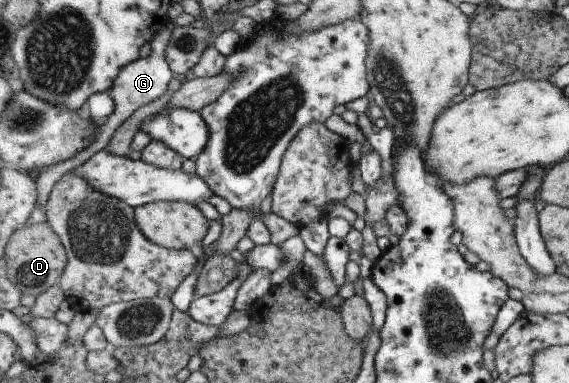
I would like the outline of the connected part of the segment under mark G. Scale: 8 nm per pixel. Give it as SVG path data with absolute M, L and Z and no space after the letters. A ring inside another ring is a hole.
M174 22L164 27L155 36L155 39L150 42L150 55L145 58L140 57L135 63L124 66L123 70L118 75L118 78L116 78L114 86L112 86L112 89L109 91L110 97L114 102L113 111L104 118L102 125L99 127L99 132L95 134L95 138L90 145L78 152L72 158L48 166L42 173L38 174L36 180L36 184L38 184L38 202L36 202L36 204L40 204L41 206L44 204L46 206L49 195L60 177L77 166L80 166L80 164L84 164L84 162L86 162L86 160L92 157L96 152L107 147L114 132L119 127L126 124L128 118L138 111L140 107L155 104L160 98L162 98L162 96L164 96L164 92L168 92L168 86L170 86L172 78L174 78L174 71L172 70L171 64L168 64L167 50L174 30L176 30L176 24L174 24Z

